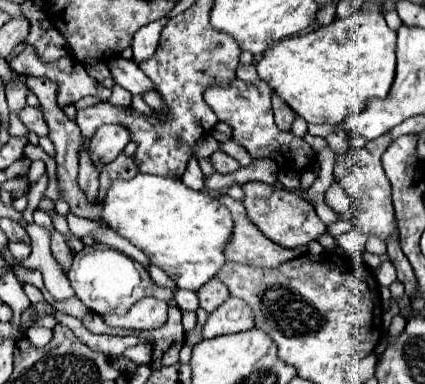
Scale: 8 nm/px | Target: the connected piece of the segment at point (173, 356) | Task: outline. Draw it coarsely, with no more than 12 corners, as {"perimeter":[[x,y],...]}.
{"perimeter":[[170,308],[168,322],[158,330],[140,332],[156,340],[150,368],[178,362],[184,344],[182,312]]}

